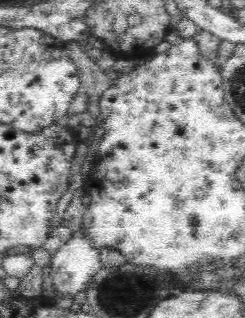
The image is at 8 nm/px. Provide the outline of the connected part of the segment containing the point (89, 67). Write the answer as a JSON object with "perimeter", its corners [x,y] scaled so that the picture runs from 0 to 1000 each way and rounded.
{"perimeter":[[[306,129],[249,135],[253,157],[273,179],[302,192],[314,214],[314,236],[327,255],[327,277],[355,292],[355,346],[371,362],[396,362],[412,343],[412,302],[453,267],[457,230],[416,223],[396,201],[363,182],[339,145]]]}

